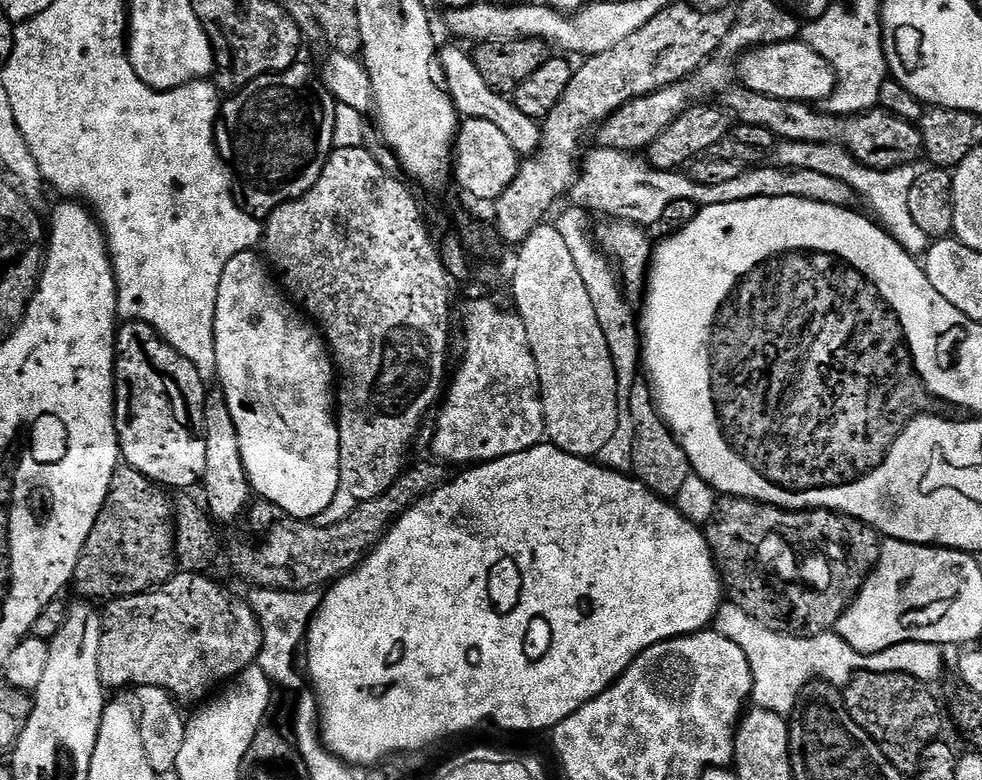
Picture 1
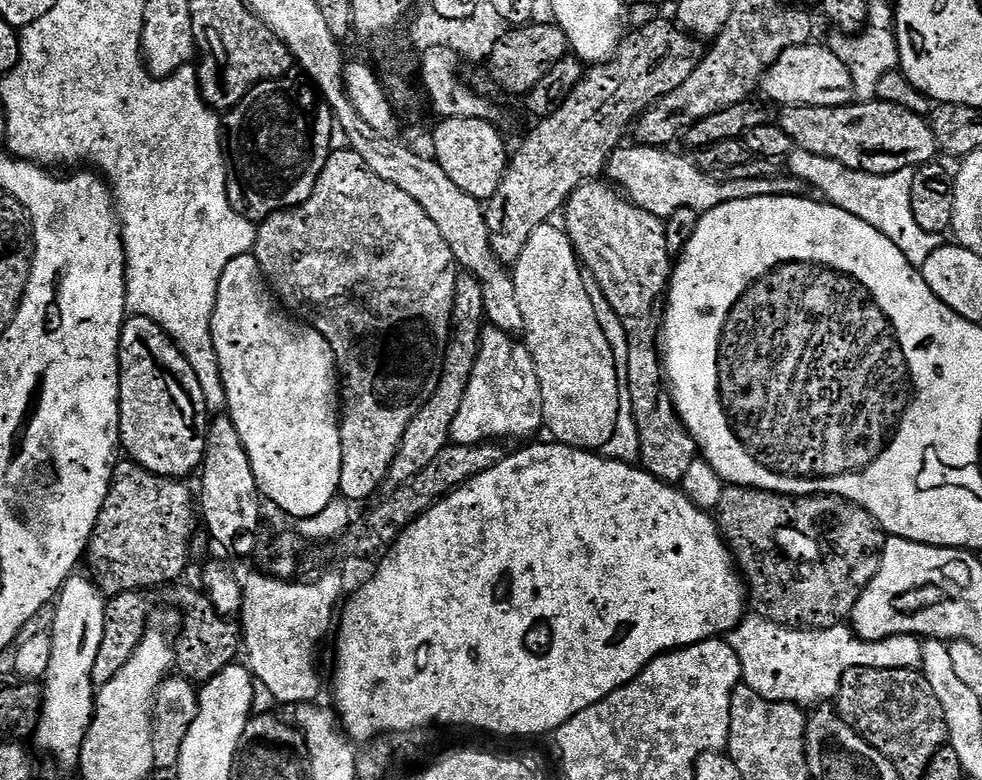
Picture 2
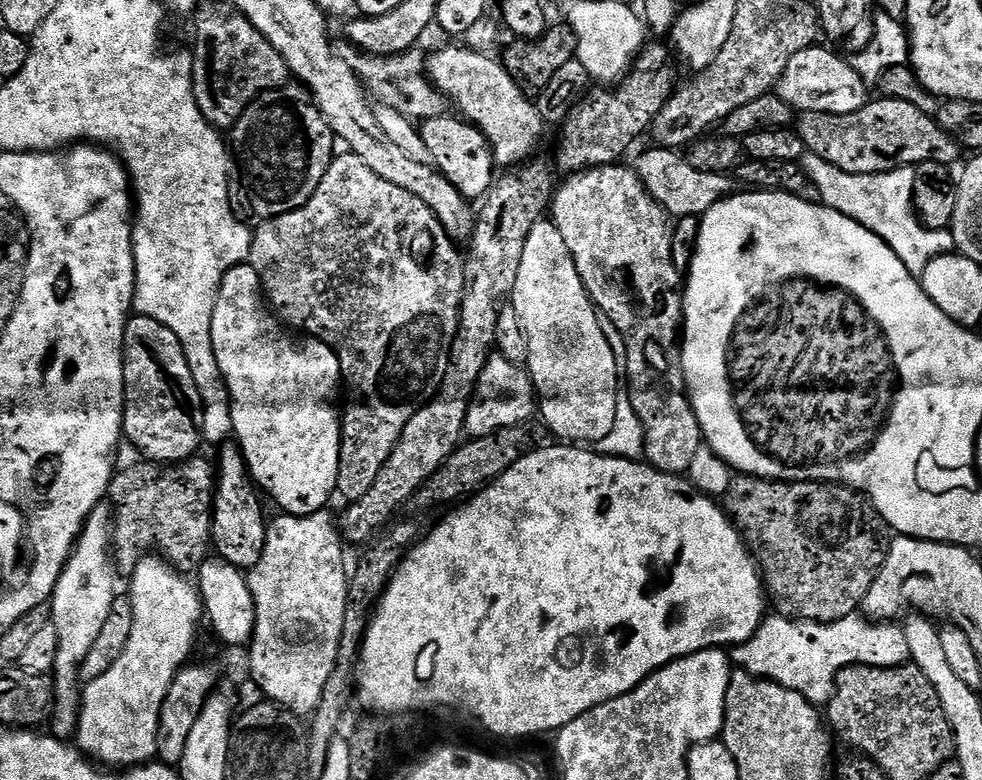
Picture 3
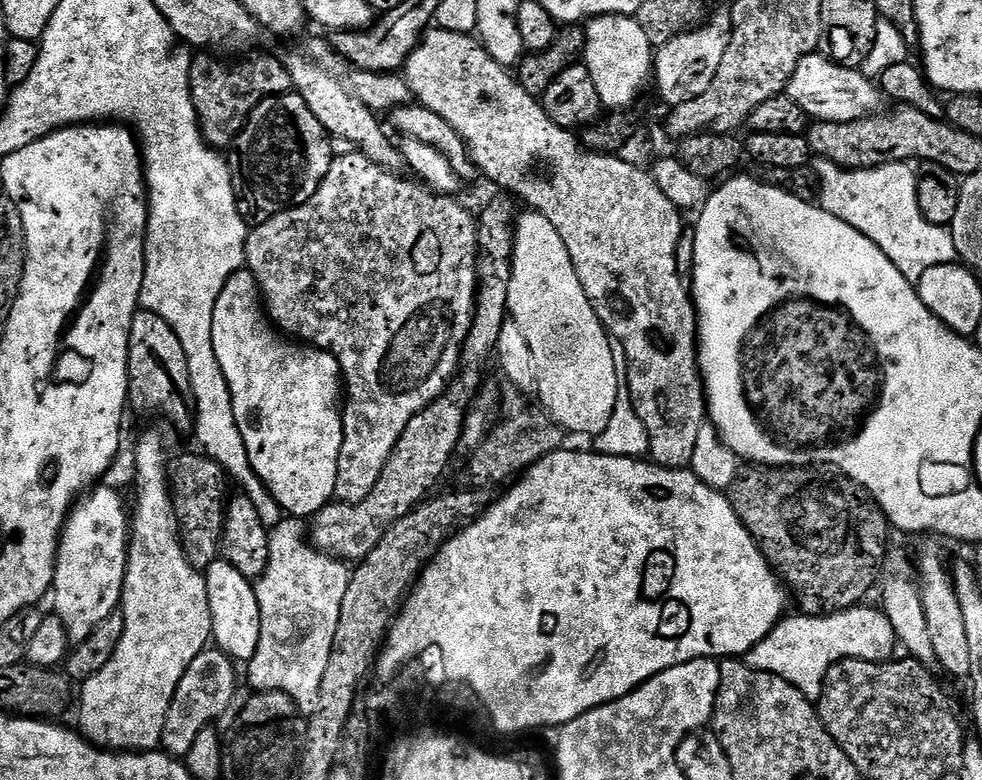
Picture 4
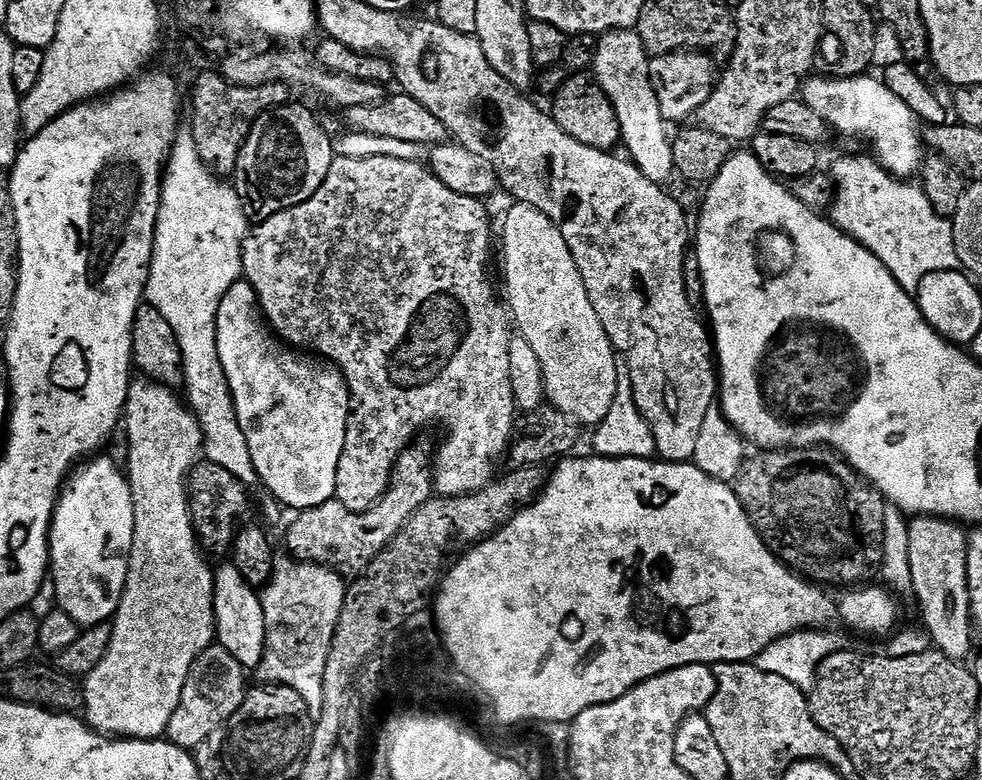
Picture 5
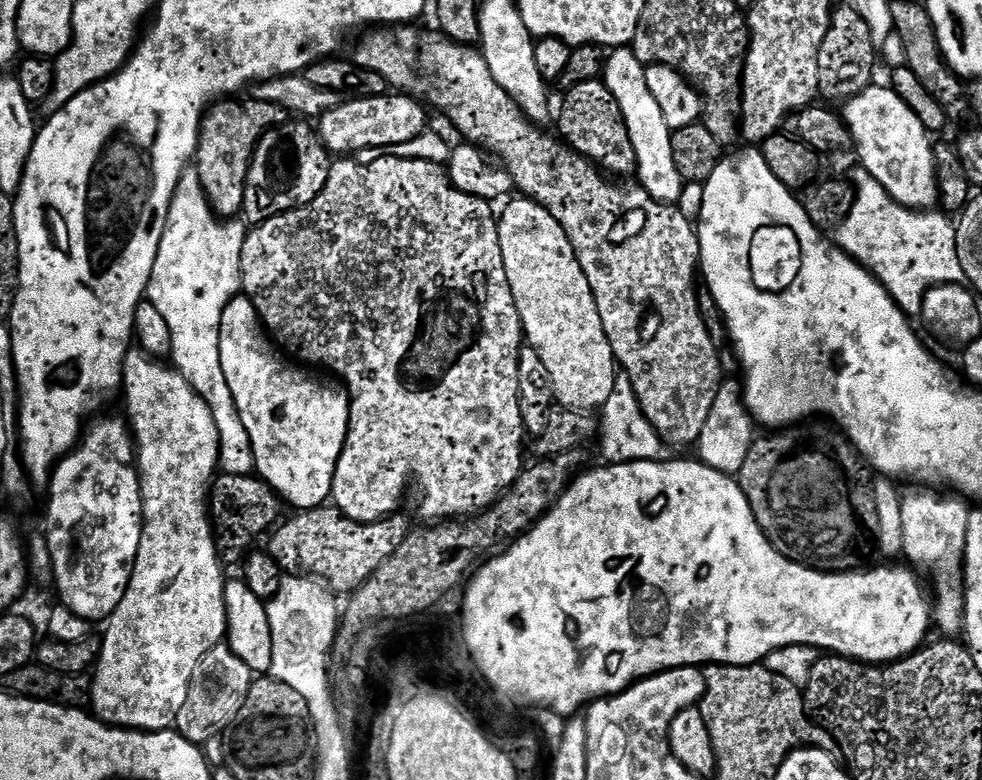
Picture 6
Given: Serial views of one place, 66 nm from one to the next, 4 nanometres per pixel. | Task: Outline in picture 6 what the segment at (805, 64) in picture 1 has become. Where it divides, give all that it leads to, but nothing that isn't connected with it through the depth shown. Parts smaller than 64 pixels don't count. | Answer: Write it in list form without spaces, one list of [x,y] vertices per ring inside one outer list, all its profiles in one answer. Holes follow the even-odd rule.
[[[870,86],[859,92],[857,96],[851,96],[842,108],[844,121],[848,123],[852,135],[854,152],[860,155],[859,167],[870,173],[899,204],[905,204],[907,208],[913,210],[935,209],[938,204],[938,191],[933,137],[924,128],[918,114],[898,96],[891,86],[876,87]]]

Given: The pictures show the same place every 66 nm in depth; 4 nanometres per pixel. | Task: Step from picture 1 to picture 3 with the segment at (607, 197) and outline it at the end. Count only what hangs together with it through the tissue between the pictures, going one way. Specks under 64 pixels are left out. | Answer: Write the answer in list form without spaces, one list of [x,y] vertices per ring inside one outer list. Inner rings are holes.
[[[652,146],[649,152],[644,152],[637,158],[634,171],[644,183],[649,196],[662,205],[672,218],[703,217],[704,213],[709,212],[719,200],[724,200],[730,195],[727,175],[702,173],[701,170],[692,167],[679,151],[670,148]]]

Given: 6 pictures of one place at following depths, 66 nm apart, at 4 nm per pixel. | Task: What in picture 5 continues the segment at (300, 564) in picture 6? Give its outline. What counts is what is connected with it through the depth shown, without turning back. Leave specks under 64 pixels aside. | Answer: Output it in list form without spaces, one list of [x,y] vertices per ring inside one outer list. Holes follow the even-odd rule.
[[[423,438],[417,439],[402,450],[392,468],[392,477],[383,498],[367,512],[338,510],[335,499],[328,500],[317,508],[305,508],[288,528],[287,550],[295,559],[311,564],[323,564],[345,578],[365,572],[378,558],[378,554],[410,522],[410,518],[432,499],[432,444]]]

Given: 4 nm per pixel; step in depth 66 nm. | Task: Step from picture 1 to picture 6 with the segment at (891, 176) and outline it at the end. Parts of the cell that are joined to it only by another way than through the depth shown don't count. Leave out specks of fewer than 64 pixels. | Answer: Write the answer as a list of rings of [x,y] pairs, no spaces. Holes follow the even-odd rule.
[[[856,170],[856,173],[850,176],[850,180],[855,187],[853,208],[839,221],[840,229],[836,232],[837,238],[835,237],[838,246],[850,259],[857,260],[863,268],[867,268],[909,317],[916,318],[921,315],[924,296],[931,288],[938,287],[940,284],[963,285],[965,283],[962,262],[958,262],[956,226],[943,211],[913,210],[907,208],[905,204],[899,204],[866,171]]]

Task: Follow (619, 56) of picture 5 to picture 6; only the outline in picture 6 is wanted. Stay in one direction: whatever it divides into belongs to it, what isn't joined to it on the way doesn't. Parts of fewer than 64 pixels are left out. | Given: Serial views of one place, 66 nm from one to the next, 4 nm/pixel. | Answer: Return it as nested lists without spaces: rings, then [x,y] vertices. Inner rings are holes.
[[[630,46],[613,49],[603,62],[602,79],[605,86],[618,102],[623,120],[626,122],[627,133],[634,147],[636,158],[636,178],[641,188],[644,188],[656,201],[664,204],[679,203],[686,189],[686,183],[681,178],[674,163],[672,153],[673,129],[666,125],[662,110],[655,101],[654,94],[646,81],[647,65],[634,54]]]

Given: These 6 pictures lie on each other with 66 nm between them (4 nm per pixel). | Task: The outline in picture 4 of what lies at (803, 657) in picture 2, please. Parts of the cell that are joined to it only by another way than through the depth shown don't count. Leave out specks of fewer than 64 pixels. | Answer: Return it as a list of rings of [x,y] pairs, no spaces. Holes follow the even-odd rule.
[[[857,606],[845,612],[830,612],[827,616],[806,616],[803,614],[785,615],[752,647],[746,663],[754,670],[786,678],[790,686],[802,690],[807,700],[819,701],[822,682],[827,672],[839,660],[865,660],[866,662],[885,662],[893,659],[892,651],[898,648],[896,631],[890,626],[890,618],[879,607]]]

